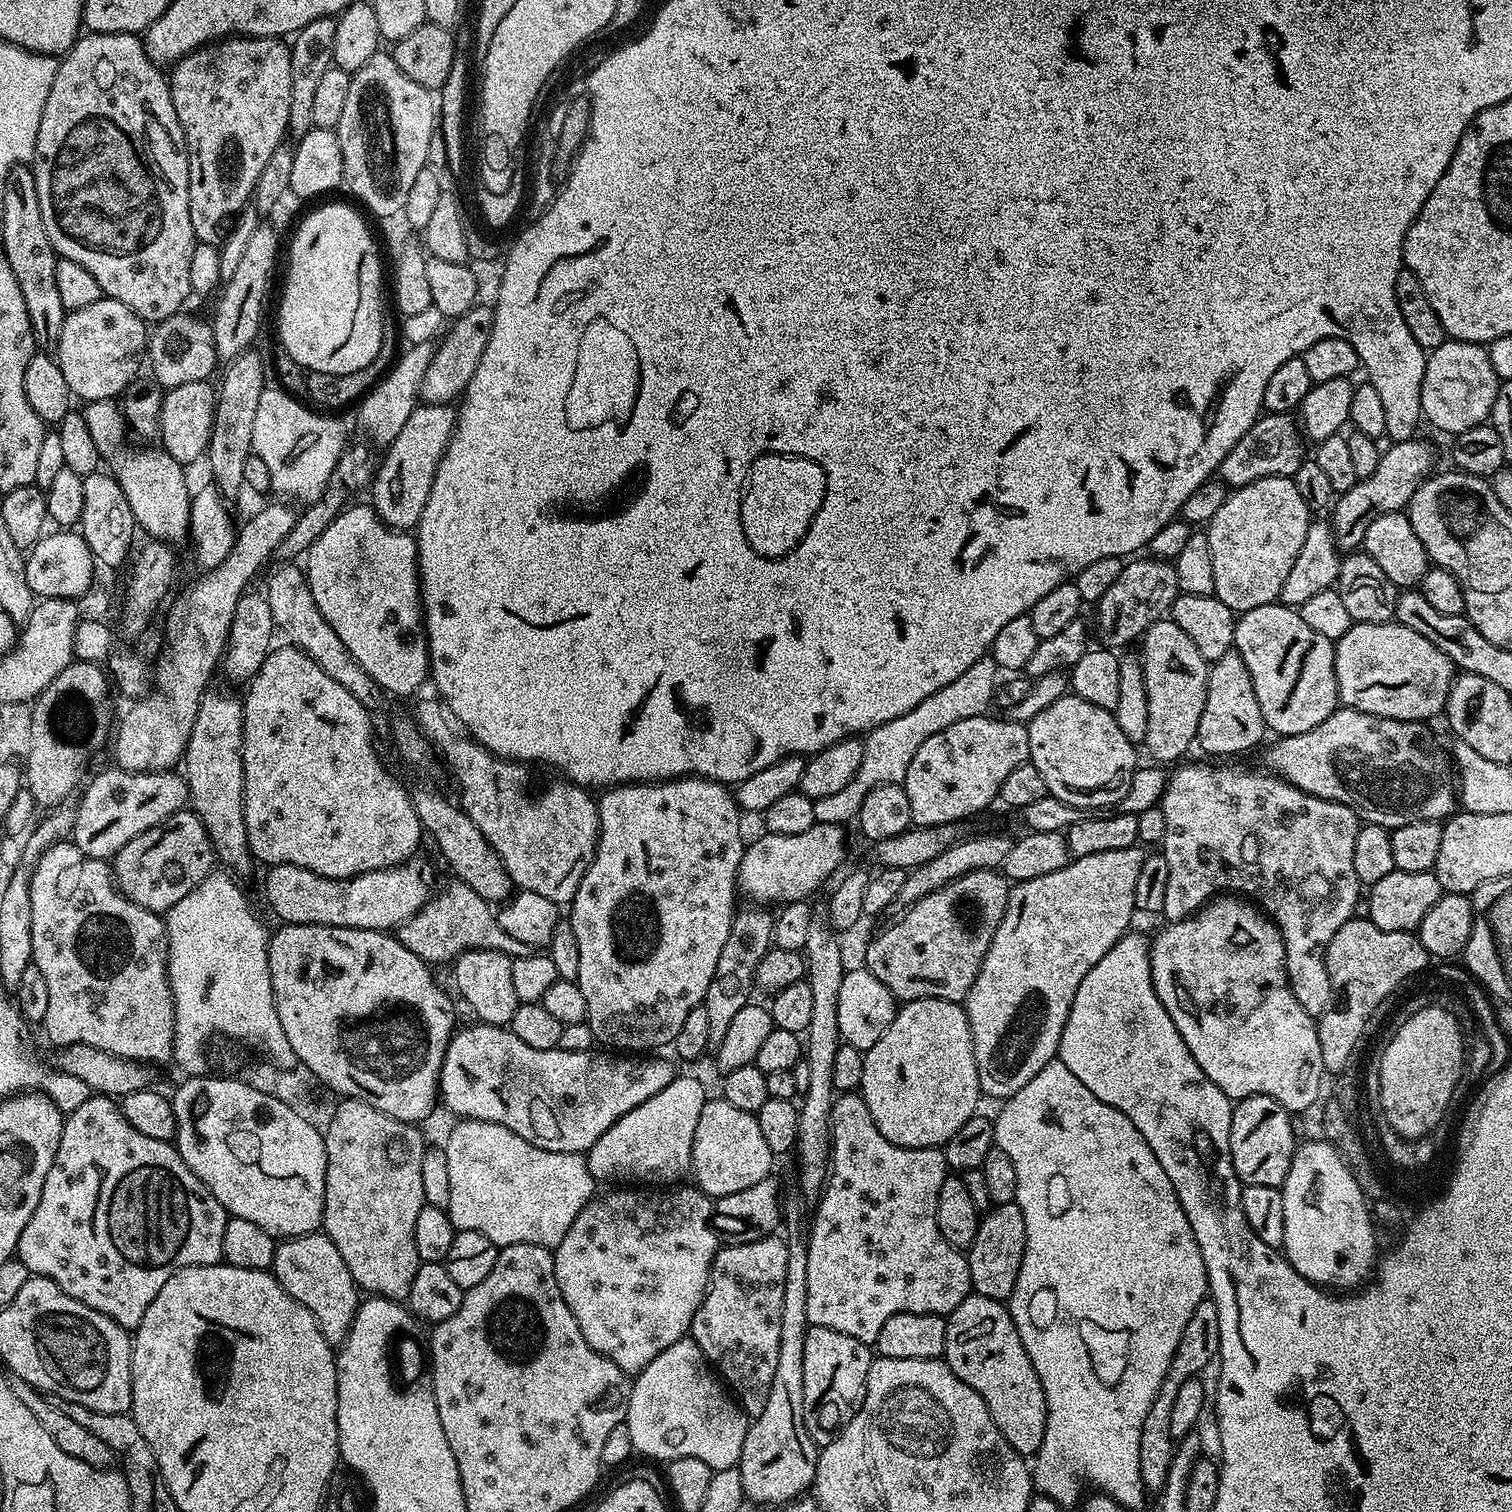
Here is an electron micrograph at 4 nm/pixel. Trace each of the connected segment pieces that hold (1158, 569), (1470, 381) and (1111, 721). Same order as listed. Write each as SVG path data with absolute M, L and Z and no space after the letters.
M1132 558L1125 563L1124 569L1122 570L1122 574L1118 574L1118 579L1114 581L1114 586L1110 586L1110 590L1106 590L1106 594L1102 594L1102 598L1097 600L1094 605L1094 611L1096 611L1096 628L1094 624L1094 636L1096 636L1101 645L1106 648L1110 648L1113 650L1124 650L1120 648L1124 648L1127 644L1132 643L1134 640L1139 641L1141 637L1143 637L1144 631L1148 629L1155 620L1165 619L1171 613L1172 603L1176 601L1177 596L1181 595L1180 587L1178 586L1178 574L1176 573L1176 565L1175 563L1169 562L1167 559L1159 559L1159 558L1149 558L1150 560L1136 560L1140 558Z
M1445 339L1442 346L1427 353L1428 361L1422 378L1422 416L1440 432L1455 434L1485 423L1492 415L1494 394L1500 381L1490 366L1490 354L1482 344Z
M1065 694L1058 698L1058 702L1046 706L1042 714L1027 721L1026 727L1030 742L1028 759L1038 770L1038 774L1042 774L1042 782L1046 782L1048 795L1062 798L1062 802L1070 802L1070 806L1097 810L1111 809L1119 805L1122 798L1126 798L1126 790L1130 790L1130 782L1138 767L1137 745L1126 738L1126 734L1122 734L1122 726L1118 726L1115 715L1109 709L1094 706L1094 702L1086 702L1086 698Z

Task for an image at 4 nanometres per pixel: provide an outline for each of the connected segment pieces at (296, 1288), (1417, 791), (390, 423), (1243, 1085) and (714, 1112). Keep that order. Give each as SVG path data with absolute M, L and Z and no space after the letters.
M320 1230L281 1239L276 1245L270 1271L290 1298L314 1314L314 1322L318 1322L318 1330L322 1330L326 1342L333 1346L343 1345L362 1296L332 1239Z
M1337 707L1314 730L1273 739L1264 760L1271 771L1307 796L1337 800L1366 824L1401 828L1415 820L1443 822L1458 808L1454 764L1447 755L1420 744L1425 725L1391 720L1362 710Z
M418 342L403 349L405 352L395 357L394 363L385 371L384 375L372 385L370 391L359 401L356 412L356 424L376 444L387 446L398 438L398 430L406 426L406 418L410 418L412 411L418 406L418 397L422 378L426 378L426 366L436 353L433 342Z
M1224 894L1205 904L1188 919L1168 922L1163 926L1165 928L1156 937L1154 935L1151 937L1148 954L1154 990L1162 1006L1166 1006L1166 1014L1174 1018L1174 1026L1178 1026L1178 1034L1182 1034L1186 1046L1190 1046L1190 1054L1194 1054L1194 1062L1198 1062L1206 1078L1210 1078L1210 1082L1214 1082L1214 1086L1218 1086L1218 1090L1225 1092L1233 1102L1239 1102L1248 1096L1272 1096L1290 1114L1306 1111L1319 1098L1320 1083L1326 1079L1322 1062L1322 1046L1318 1046L1317 1021L1310 1014L1306 1014L1302 1006L1298 1006L1298 998L1294 998L1288 985L1288 971L1284 965L1284 939L1281 938L1276 925L1255 903L1237 898L1232 894Z
M722 1098L705 1099L702 1114L698 1114L698 1126L694 1130L694 1146L692 1147L691 1175L696 1175L695 1187L705 1196L719 1198L726 1194L738 1194L738 1190L746 1190L746 1186L754 1186L754 1182L769 1179L774 1157L770 1146L762 1139L762 1129L759 1128L755 1115L746 1110L738 1110L738 1106L730 1106Z

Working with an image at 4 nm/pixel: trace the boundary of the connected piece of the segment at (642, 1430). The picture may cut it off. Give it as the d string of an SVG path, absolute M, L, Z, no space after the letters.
M691 1338L666 1346L650 1366L635 1373L631 1385L626 1423L633 1449L639 1455L641 1452L661 1462L698 1458L714 1470L739 1465L749 1417Z

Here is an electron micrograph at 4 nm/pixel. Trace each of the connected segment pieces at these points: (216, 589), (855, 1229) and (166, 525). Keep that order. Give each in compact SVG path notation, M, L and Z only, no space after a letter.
M280 503L284 504L268 504L265 506L265 508L258 509L257 512L254 513L253 516L250 517L244 525L241 523L236 534L236 541L234 542L234 546L230 550L230 554L226 554L226 558L224 559L224 561L222 561L218 566L214 566L208 571L205 571L203 574L200 574L204 576L198 577L197 580L194 581L193 584L190 585L189 588L186 589L185 592L182 593L181 596L173 602L172 609L170 609L168 612L168 621L166 621L164 624L164 649L161 650L160 657L158 657L156 660L156 666L154 662L154 671L151 673L150 676L150 691L137 699L135 703L131 705L133 706L133 708L130 709L129 712L121 718L121 720L119 717L118 723L115 725L115 767L124 768L127 772L166 772L175 769L177 765L181 763L182 757L184 755L184 748L185 746L187 746L188 739L190 738L190 730L194 730L194 718L198 718L198 710L200 709L200 697L203 696L206 691L206 685L204 685L204 683L206 683L207 680L211 678L212 671L215 670L216 664L218 668L218 665L221 663L222 657L228 647L228 635L230 634L232 619L234 618L234 610L238 606L238 602L240 601L241 596L244 595L246 589L249 587L249 585L251 585L248 583L251 582L252 578L256 574L256 571L258 571L259 568L263 566L264 562L268 558L270 560L273 557L277 546L282 542L284 538L286 538L286 534L289 534L290 530L293 529L296 522L296 518L298 515L297 509L292 509L291 506L293 507L293 505L291 503Z
M856 1092L837 1095L832 1101L832 1154L828 1183L815 1205L816 1217L812 1220L812 1232L807 1233L808 1261L806 1262L806 1318L813 1328L829 1328L838 1330L838 1334L850 1334L850 1338L858 1338L858 1342L869 1346L875 1345L878 1330L886 1323L886 1318L894 1318L894 1314L909 1312L910 1314L934 1314L947 1317L972 1292L972 1279L968 1257L959 1248L955 1248L946 1238L942 1238L942 1230L938 1230L938 1190L942 1190L942 1182L950 1175L950 1169L940 1148L903 1148L890 1142L878 1130L874 1118L870 1118L870 1110L863 1096Z
M115 399L89 400L82 408L86 426L94 437L94 446L106 465L107 471L122 486L130 510L134 510L136 527L145 537L161 540L163 544L179 546L189 539L190 506L193 493L188 492L188 476L185 465L178 463L163 447L135 448L128 444L130 429L124 419L124 409Z

